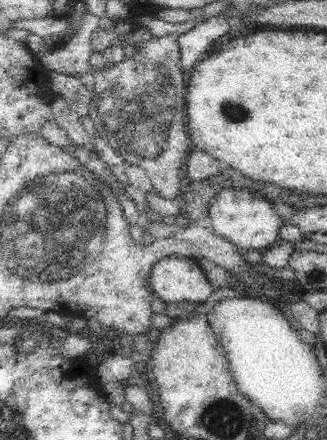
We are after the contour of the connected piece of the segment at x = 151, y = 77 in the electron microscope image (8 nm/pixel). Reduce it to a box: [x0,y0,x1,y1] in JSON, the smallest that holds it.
[88,33,190,199]

